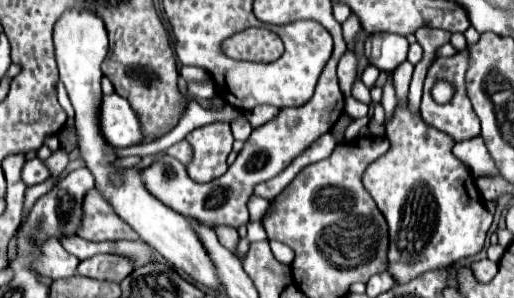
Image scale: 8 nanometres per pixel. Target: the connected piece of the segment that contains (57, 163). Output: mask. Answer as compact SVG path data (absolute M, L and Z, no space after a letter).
M53 152L47 160L45 160L45 164L47 164L47 168L51 168L51 176L53 178L57 178L61 172L63 172L63 168L67 166L67 154L65 152Z

